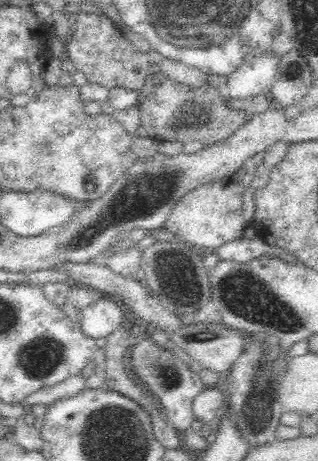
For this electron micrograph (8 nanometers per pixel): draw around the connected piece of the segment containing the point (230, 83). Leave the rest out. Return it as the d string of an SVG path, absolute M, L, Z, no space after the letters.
M271 52L242 64L238 71L231 72L227 77L228 97L244 99L269 91L276 79L278 63L279 57Z

